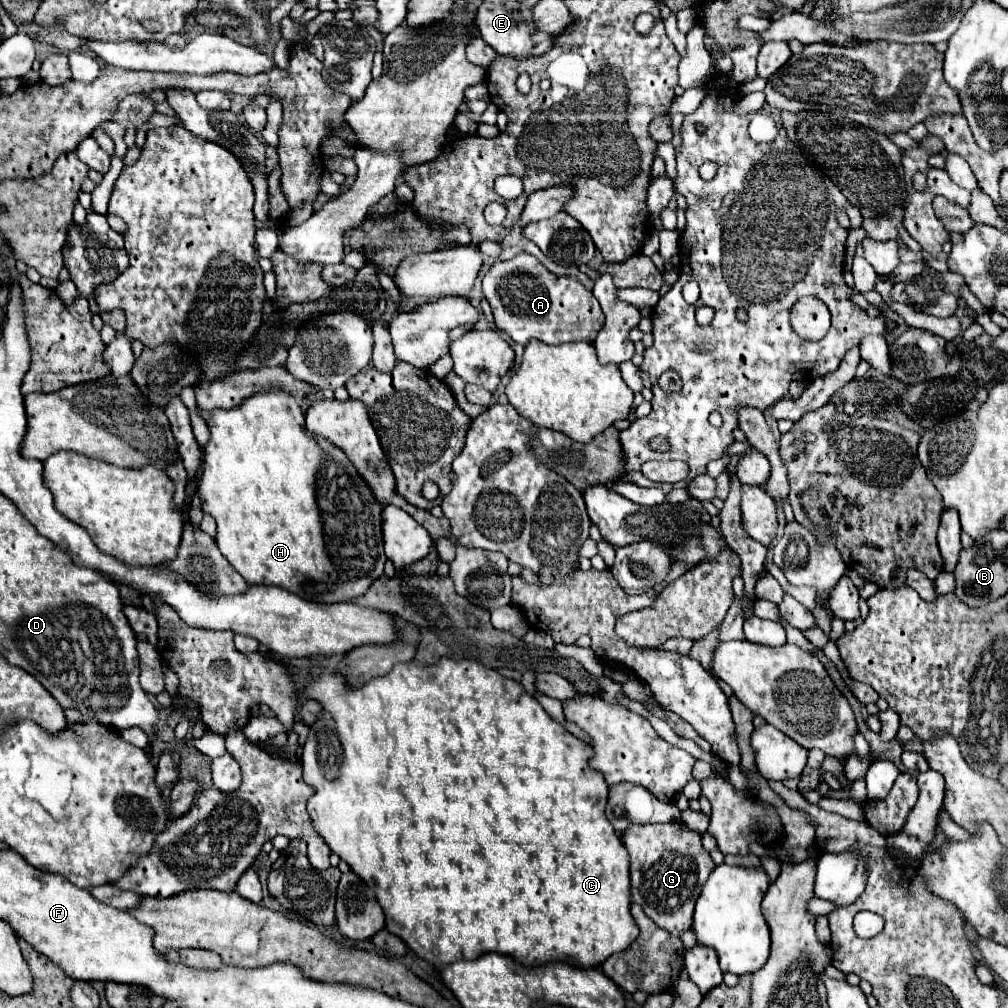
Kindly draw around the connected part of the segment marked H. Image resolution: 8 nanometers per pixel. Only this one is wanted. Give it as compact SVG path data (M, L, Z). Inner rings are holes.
M280 390L262 392L232 410L212 412L208 426L212 436L204 448L198 494L202 510L218 522L216 544L236 572L252 586L286 586L300 598L322 604L350 602L366 594L370 584L384 574L384 506L376 502L340 448L308 434L296 400Z

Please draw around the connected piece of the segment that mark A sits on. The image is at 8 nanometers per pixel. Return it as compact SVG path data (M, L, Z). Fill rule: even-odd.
M526 252L518 254L512 260L494 264L490 268L490 272L484 276L482 288L484 288L486 300L492 306L492 316L494 316L496 328L506 332L520 346L526 346L532 338L536 338L544 344L564 344L564 342L576 342L576 340L592 344L604 324L604 312L602 312L598 300L594 298L594 294L590 290L584 288L584 284L580 280L570 278L570 276L552 274L532 254L526 254Z

